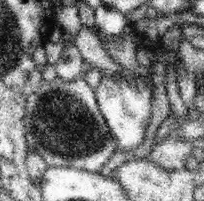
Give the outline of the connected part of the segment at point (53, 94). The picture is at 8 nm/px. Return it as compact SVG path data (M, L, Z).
M85 74L73 81L63 81L59 77L51 83L42 80L27 100L24 119L28 148L43 157L48 166L99 173L109 157L119 151L117 139L109 131L99 110L96 92L88 86Z

